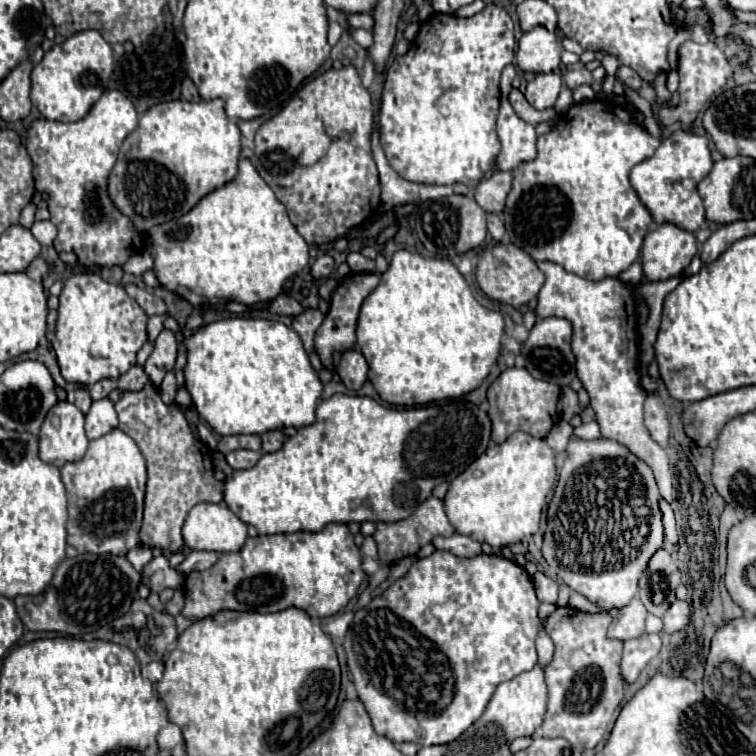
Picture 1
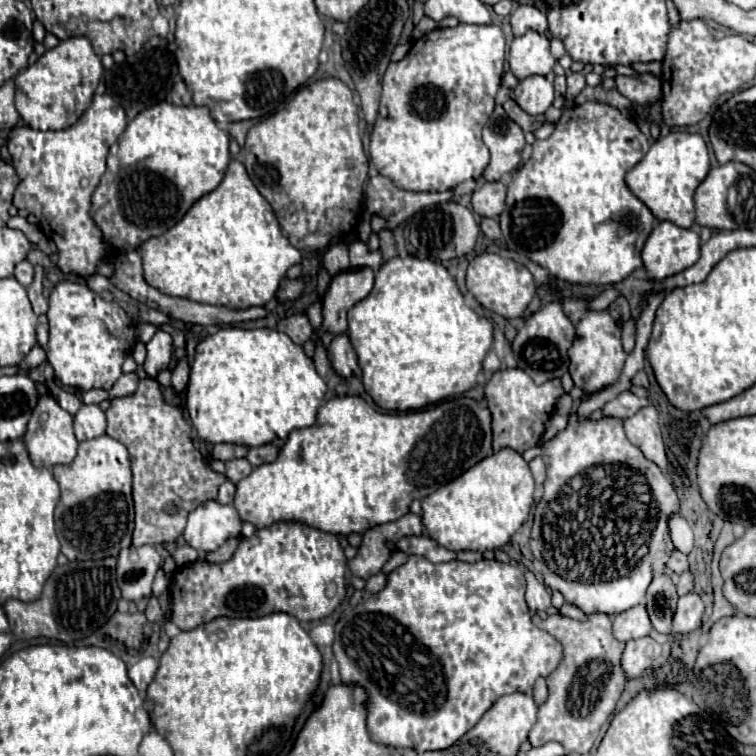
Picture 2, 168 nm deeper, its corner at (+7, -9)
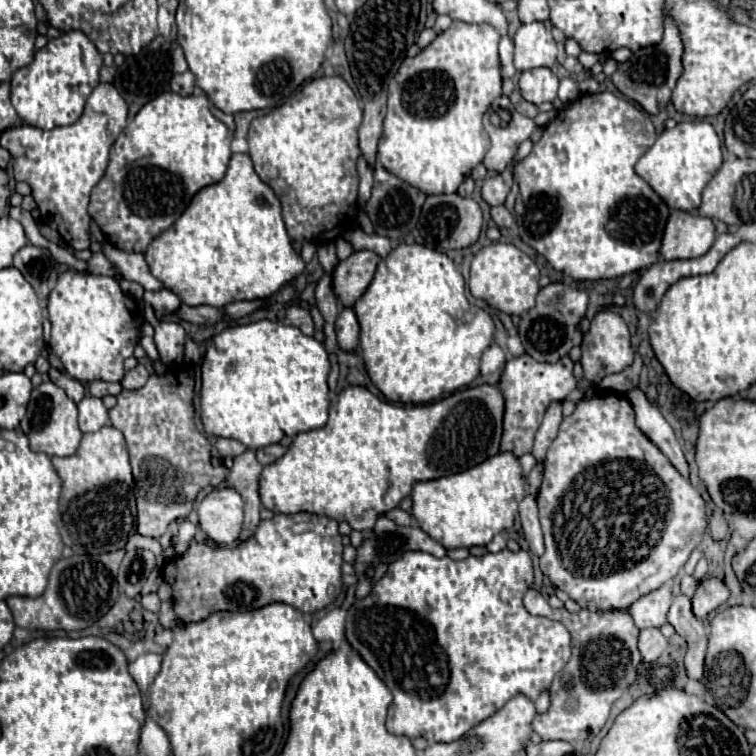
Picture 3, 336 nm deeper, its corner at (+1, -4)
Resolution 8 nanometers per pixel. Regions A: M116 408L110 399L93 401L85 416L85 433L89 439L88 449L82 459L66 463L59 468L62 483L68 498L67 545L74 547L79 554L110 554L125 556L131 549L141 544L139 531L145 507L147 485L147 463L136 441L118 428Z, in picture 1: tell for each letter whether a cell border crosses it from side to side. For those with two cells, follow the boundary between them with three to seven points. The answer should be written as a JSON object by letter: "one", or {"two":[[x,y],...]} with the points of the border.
{"A":{"two":[[116,429],[113,428],[106,434],[89,440]]}}

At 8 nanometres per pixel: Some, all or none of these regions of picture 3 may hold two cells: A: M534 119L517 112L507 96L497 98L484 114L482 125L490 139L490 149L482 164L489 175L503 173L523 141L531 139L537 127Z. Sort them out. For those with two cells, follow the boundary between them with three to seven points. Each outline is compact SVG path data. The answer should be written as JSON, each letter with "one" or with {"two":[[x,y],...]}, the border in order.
{"A":"one"}

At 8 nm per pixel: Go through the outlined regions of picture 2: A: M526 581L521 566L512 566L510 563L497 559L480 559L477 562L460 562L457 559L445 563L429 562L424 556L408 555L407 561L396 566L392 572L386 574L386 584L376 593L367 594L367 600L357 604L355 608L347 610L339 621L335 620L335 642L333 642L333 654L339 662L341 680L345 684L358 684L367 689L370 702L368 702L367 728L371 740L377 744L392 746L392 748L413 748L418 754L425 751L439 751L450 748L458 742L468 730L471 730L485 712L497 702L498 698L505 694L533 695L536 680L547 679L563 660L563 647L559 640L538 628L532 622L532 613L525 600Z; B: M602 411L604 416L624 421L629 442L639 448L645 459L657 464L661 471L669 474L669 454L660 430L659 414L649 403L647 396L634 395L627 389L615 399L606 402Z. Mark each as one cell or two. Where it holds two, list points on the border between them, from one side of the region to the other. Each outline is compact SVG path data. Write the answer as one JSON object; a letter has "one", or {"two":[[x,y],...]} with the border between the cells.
{"A":"one","B":{"two":[[649,403],[643,405],[633,415],[623,420]]}}

